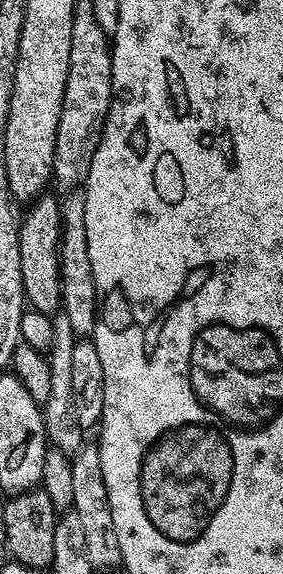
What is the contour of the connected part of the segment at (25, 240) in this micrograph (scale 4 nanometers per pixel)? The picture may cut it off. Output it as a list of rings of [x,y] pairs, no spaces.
[[[43,194],[29,205],[26,217],[21,217],[18,226],[18,245],[20,246],[20,274],[22,275],[22,294],[25,303],[35,312],[43,312],[53,317],[62,307],[62,283],[58,269],[58,243],[62,239],[62,210],[59,197]]]

